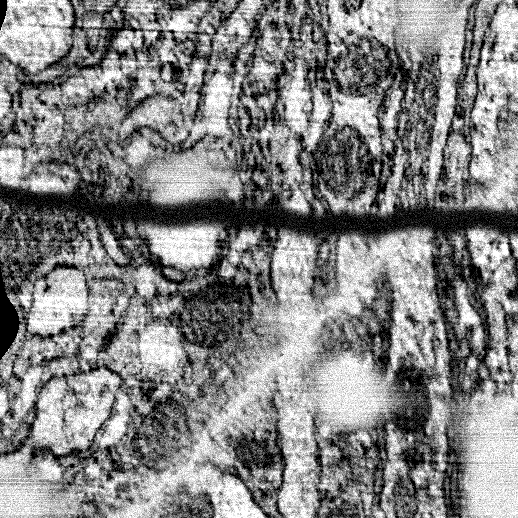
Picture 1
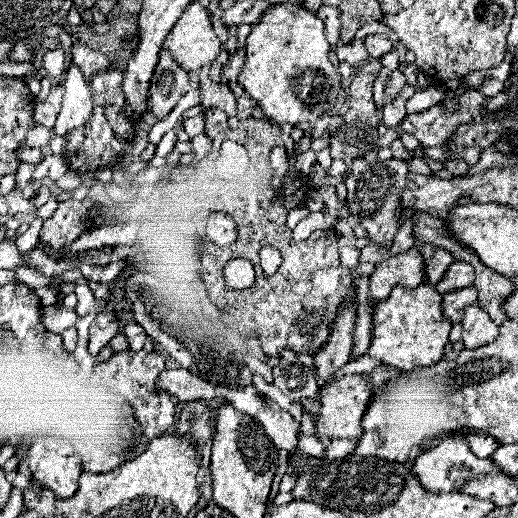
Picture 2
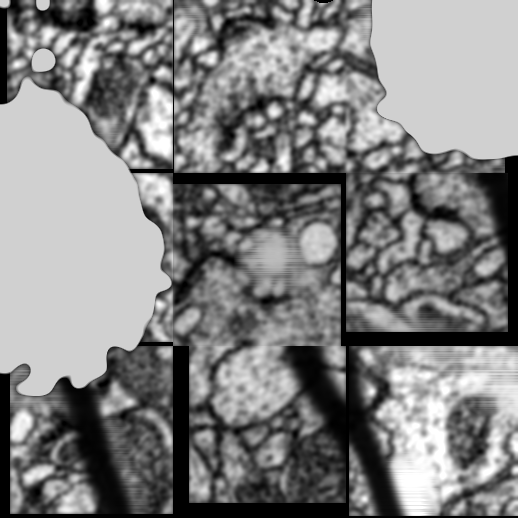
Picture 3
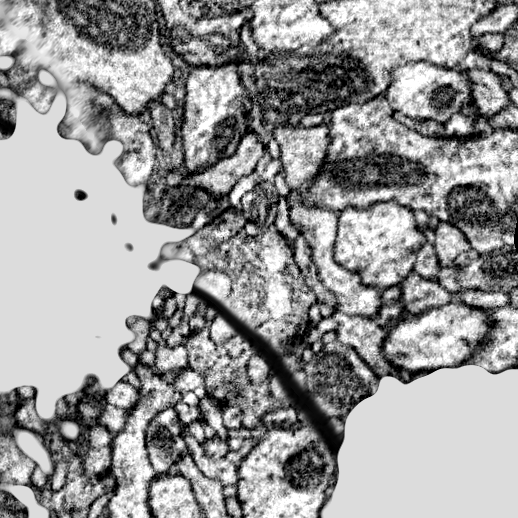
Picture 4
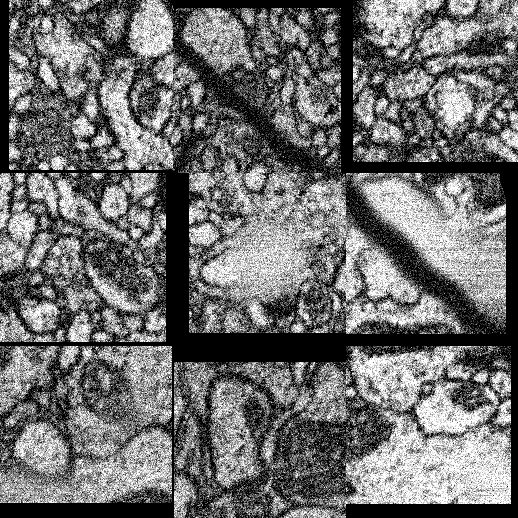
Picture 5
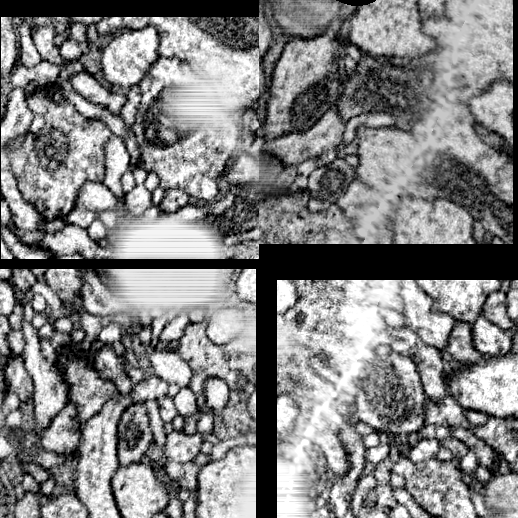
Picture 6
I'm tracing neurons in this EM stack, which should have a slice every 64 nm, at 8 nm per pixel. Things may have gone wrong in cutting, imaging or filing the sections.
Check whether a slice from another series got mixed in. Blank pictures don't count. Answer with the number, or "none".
1

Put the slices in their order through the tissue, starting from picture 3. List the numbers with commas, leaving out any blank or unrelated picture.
3, 5, 4, 6, 2

